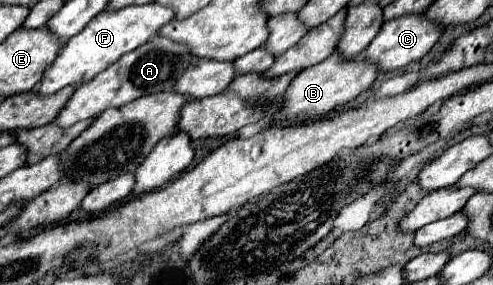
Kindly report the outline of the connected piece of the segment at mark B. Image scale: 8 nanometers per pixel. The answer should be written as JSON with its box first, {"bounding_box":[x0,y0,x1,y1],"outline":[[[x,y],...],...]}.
{"bounding_box":[281,54,377,124],"outline":[[[331,54],[327,60],[319,62],[317,66],[311,66],[295,76],[295,80],[289,84],[281,114],[285,124],[301,124],[307,120],[317,120],[329,114],[331,110],[345,106],[347,102],[355,100],[361,92],[365,92],[377,78],[375,66],[361,62],[361,60],[349,60],[349,62],[339,62],[339,54]]]}

